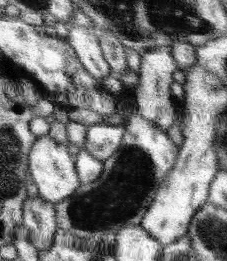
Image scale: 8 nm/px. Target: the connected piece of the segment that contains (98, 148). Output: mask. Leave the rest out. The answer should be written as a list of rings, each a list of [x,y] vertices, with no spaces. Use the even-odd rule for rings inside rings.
[[[106,123],[88,126],[86,129],[86,137],[80,148],[100,161],[106,161],[118,149],[125,132],[124,125]]]

